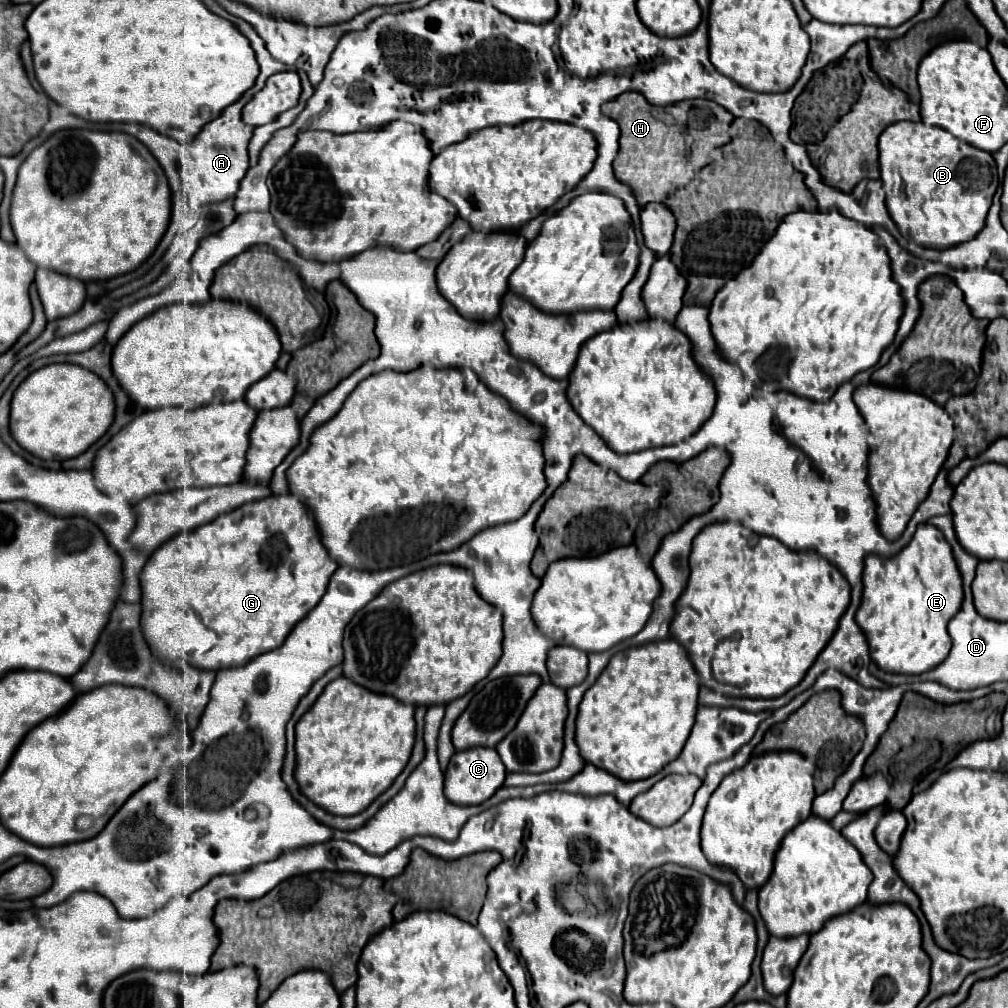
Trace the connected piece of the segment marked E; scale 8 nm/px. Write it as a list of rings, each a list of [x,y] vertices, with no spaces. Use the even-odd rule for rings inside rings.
[[[928,523],[918,525],[912,541],[894,557],[886,559],[878,555],[868,555],[862,581],[864,581],[864,593],[862,593],[862,605],[856,611],[856,625],[868,639],[870,659],[882,671],[898,675],[920,675],[924,671],[934,669],[938,663],[946,659],[950,651],[950,637],[946,625],[960,609],[962,579],[954,563],[950,545],[936,527]]]

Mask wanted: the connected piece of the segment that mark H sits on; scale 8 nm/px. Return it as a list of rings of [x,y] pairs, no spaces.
[[[622,93],[602,105],[602,113],[620,125],[620,151],[614,159],[614,175],[632,187],[640,207],[650,201],[664,201],[670,191],[684,187],[698,169],[708,165],[714,159],[714,149],[728,141],[728,125],[734,119],[724,107],[708,99],[654,107],[640,93]]]

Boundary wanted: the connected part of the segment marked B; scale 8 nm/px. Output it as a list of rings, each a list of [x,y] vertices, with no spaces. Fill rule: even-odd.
[[[898,121],[884,129],[880,135],[880,179],[886,191],[886,209],[892,221],[898,225],[904,237],[928,249],[950,249],[958,243],[974,239],[982,227],[986,213],[990,209],[992,197],[998,187],[996,163],[990,153],[980,151],[962,139],[952,137],[940,127],[930,127],[924,123]]]

